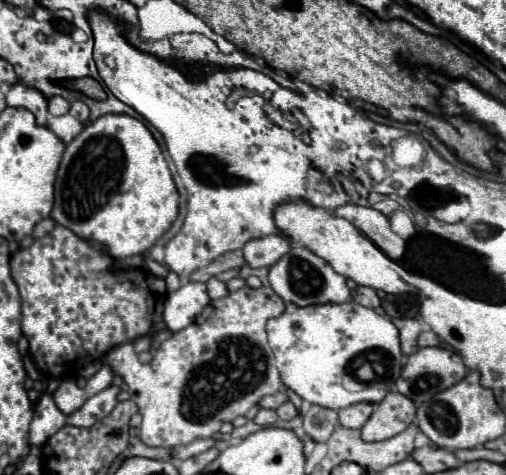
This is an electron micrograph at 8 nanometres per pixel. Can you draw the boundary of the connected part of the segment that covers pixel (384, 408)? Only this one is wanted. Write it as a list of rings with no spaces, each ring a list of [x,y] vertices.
[[[388,393],[382,403],[374,407],[370,419],[362,425],[364,441],[384,441],[402,433],[416,421],[416,405],[402,393]]]

